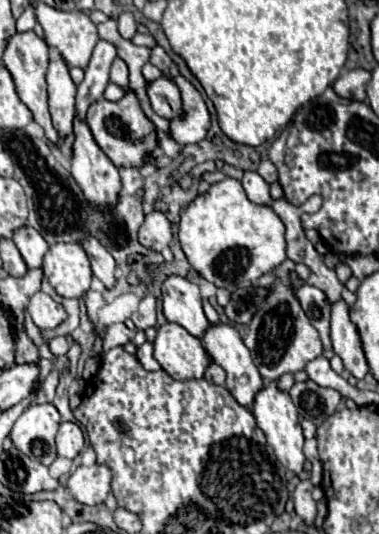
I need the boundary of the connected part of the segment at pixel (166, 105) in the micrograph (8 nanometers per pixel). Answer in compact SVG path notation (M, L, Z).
M156 78L152 82L148 82L148 98L150 104L154 108L154 112L166 120L172 120L176 116L180 116L182 112L182 102L180 102L180 90L178 86L168 80L168 78Z

